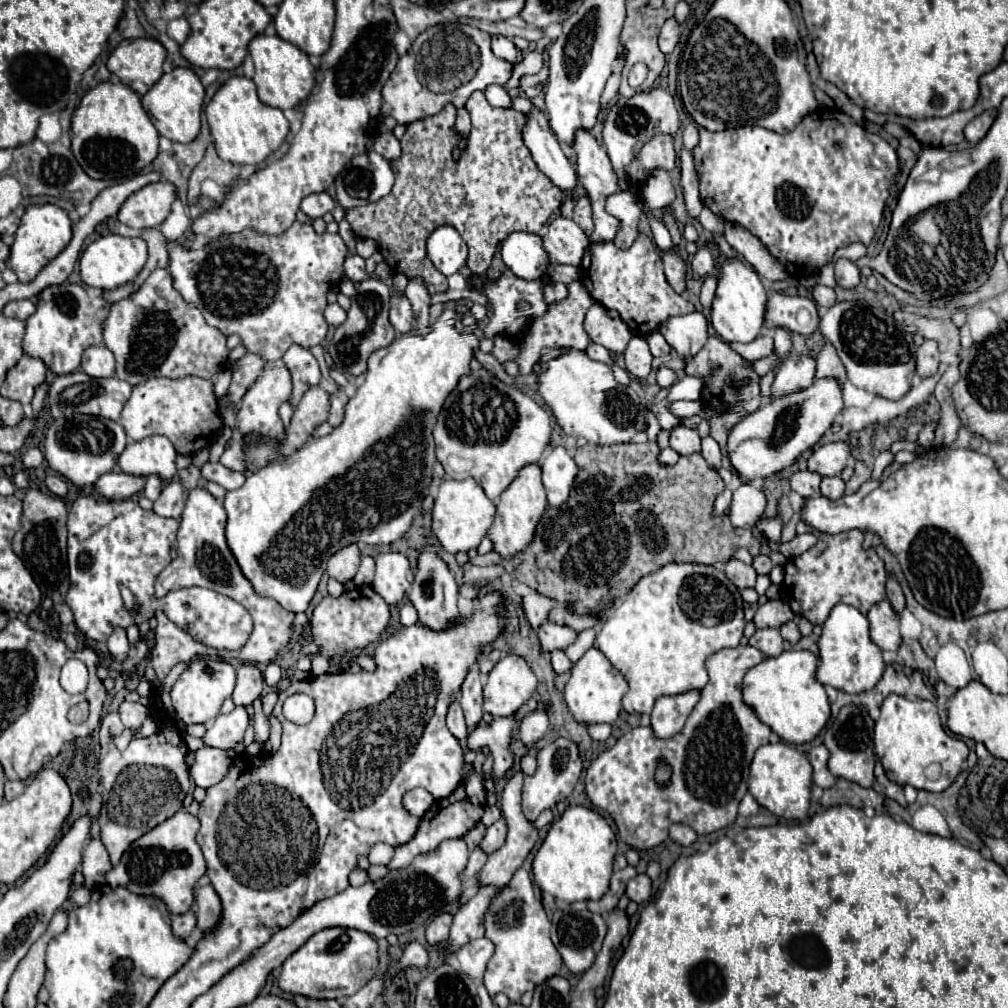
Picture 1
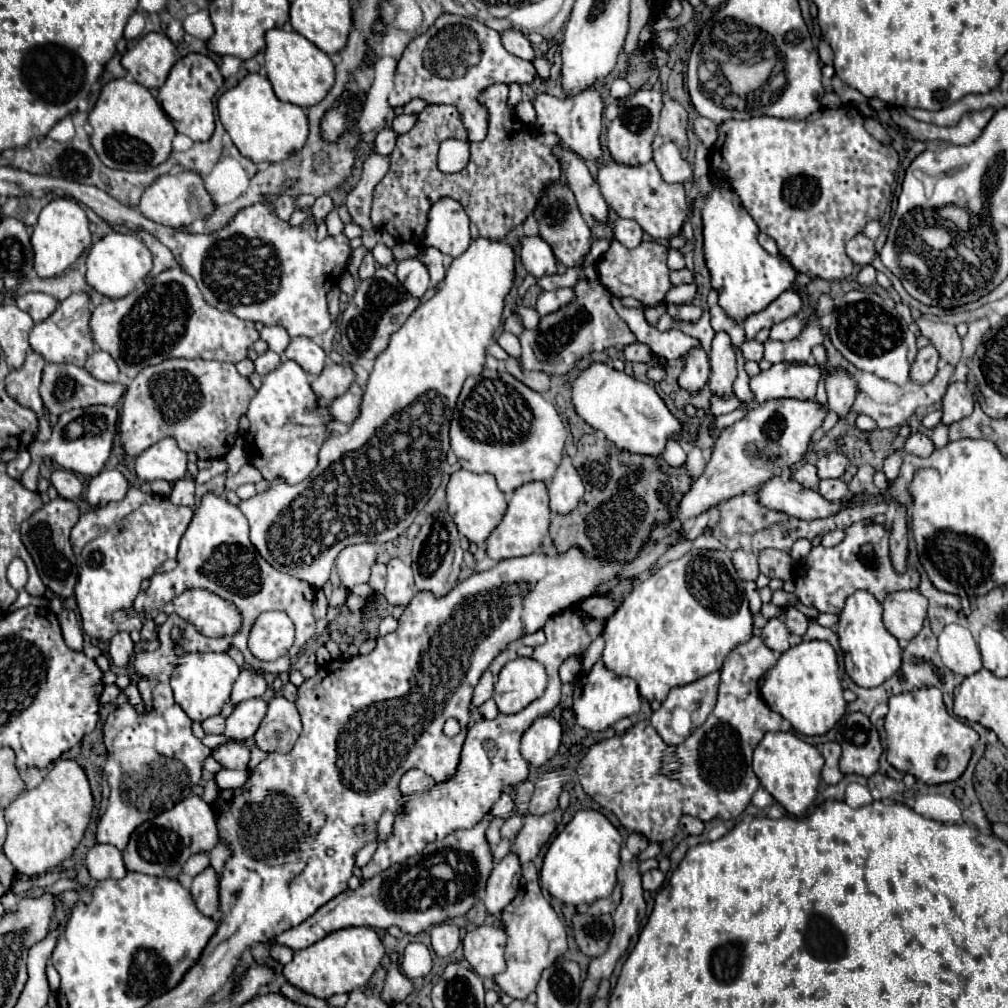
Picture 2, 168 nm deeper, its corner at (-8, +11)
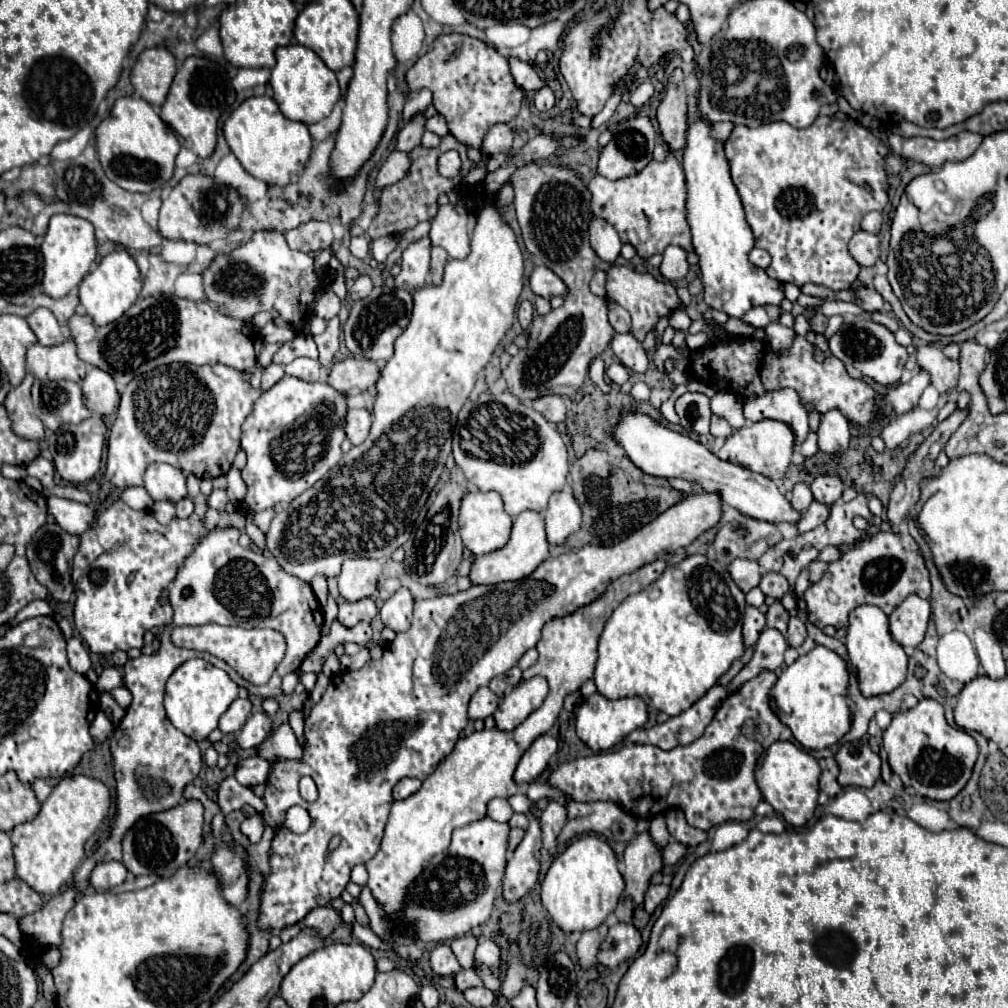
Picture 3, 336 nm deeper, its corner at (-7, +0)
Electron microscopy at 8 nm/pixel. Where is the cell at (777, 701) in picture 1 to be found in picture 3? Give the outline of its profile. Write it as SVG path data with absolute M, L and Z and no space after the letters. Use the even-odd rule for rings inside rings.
M816 646L808 654L800 656L794 664L782 668L776 684L770 690L770 696L776 704L776 712L782 720L782 724L786 724L792 730L794 738L808 750L822 750L822 748L836 744L850 728L850 710L846 704L846 688L848 688L846 662L836 652L832 652L824 646Z

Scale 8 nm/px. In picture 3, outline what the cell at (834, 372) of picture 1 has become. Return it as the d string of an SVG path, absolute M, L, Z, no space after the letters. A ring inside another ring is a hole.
M832 408L820 416L820 428L818 428L818 446L822 452L834 454L844 452L850 442L850 422L848 418L838 410Z

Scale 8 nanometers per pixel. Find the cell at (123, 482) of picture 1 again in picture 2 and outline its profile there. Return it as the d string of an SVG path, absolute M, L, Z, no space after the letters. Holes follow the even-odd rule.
M103 469L89 481L85 501L89 507L107 505L109 501L121 501L127 493L127 479L117 469Z

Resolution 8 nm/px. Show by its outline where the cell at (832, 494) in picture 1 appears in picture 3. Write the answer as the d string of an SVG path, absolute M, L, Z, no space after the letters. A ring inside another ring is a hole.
M814 500L810 504L810 508L806 510L806 514L802 514L802 520L796 526L798 526L800 532L806 532L806 530L812 530L812 528L824 524L828 520L828 516L830 516L830 506Z

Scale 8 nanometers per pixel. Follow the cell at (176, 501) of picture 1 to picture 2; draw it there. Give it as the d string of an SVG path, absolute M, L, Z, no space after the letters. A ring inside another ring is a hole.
M189 475L179 479L177 483L173 483L173 491L169 495L169 499L175 505L187 505L193 507L195 505L195 479L191 479Z

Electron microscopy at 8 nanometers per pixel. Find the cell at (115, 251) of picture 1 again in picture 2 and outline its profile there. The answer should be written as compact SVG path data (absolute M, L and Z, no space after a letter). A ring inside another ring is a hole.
M109 233L101 241L97 241L87 255L87 273L85 281L89 287L93 287L97 293L109 297L109 299L121 299L129 295L135 289L135 283L145 279L147 273L153 267L153 259L145 243L133 235L133 233Z

